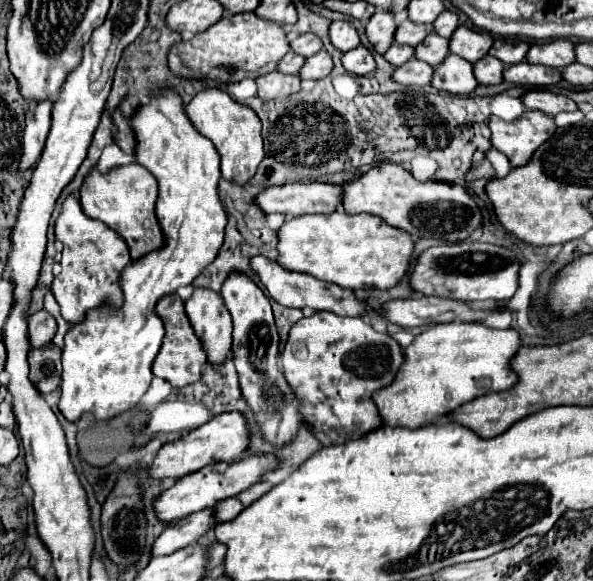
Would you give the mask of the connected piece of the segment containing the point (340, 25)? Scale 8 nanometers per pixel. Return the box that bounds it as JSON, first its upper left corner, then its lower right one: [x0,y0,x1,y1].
[330,21,360,53]

